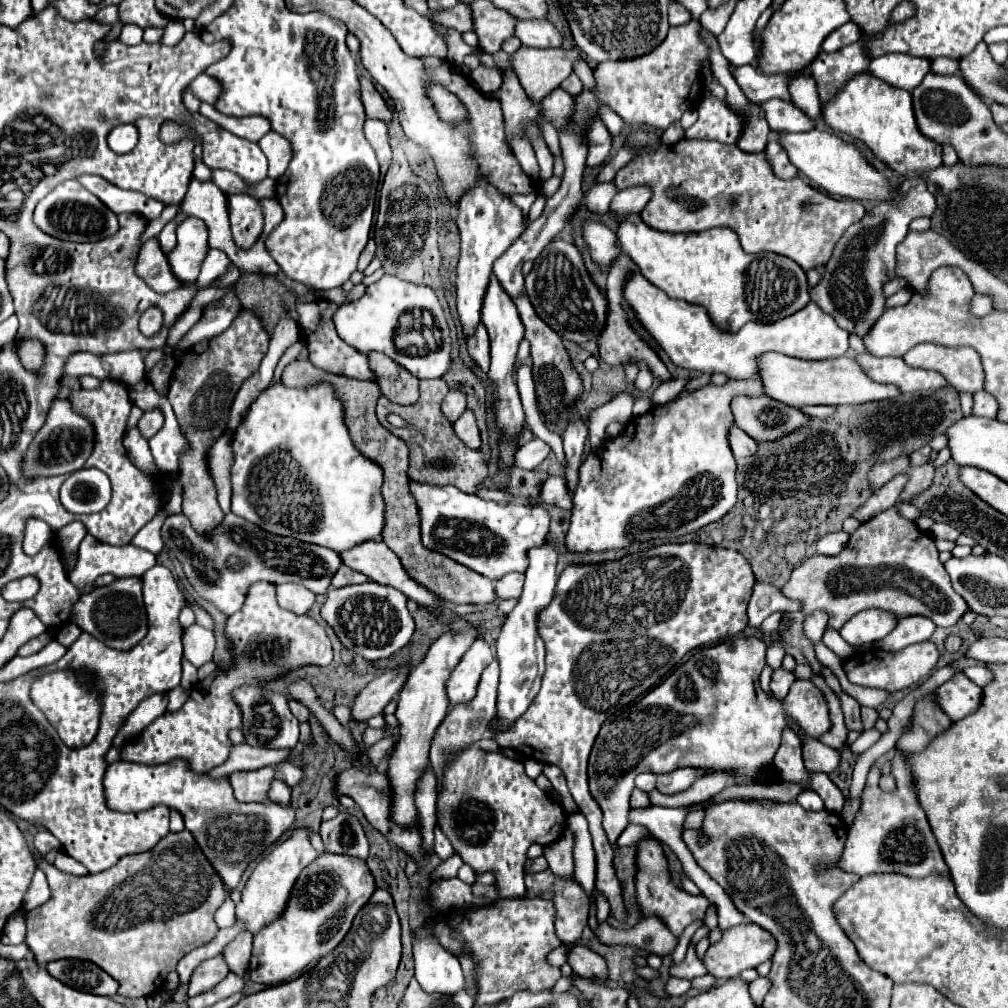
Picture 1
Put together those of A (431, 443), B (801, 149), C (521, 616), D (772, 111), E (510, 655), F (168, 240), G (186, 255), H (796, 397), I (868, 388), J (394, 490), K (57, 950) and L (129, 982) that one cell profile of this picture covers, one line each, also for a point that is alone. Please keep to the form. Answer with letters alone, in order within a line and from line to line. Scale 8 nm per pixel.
A
B
C E
D
F
G
H I
J
K L

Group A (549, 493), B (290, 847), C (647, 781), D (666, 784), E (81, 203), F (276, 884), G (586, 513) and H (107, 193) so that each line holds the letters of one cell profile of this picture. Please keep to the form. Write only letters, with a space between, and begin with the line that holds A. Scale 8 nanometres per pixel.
A
B F
C
D
E
G
H

